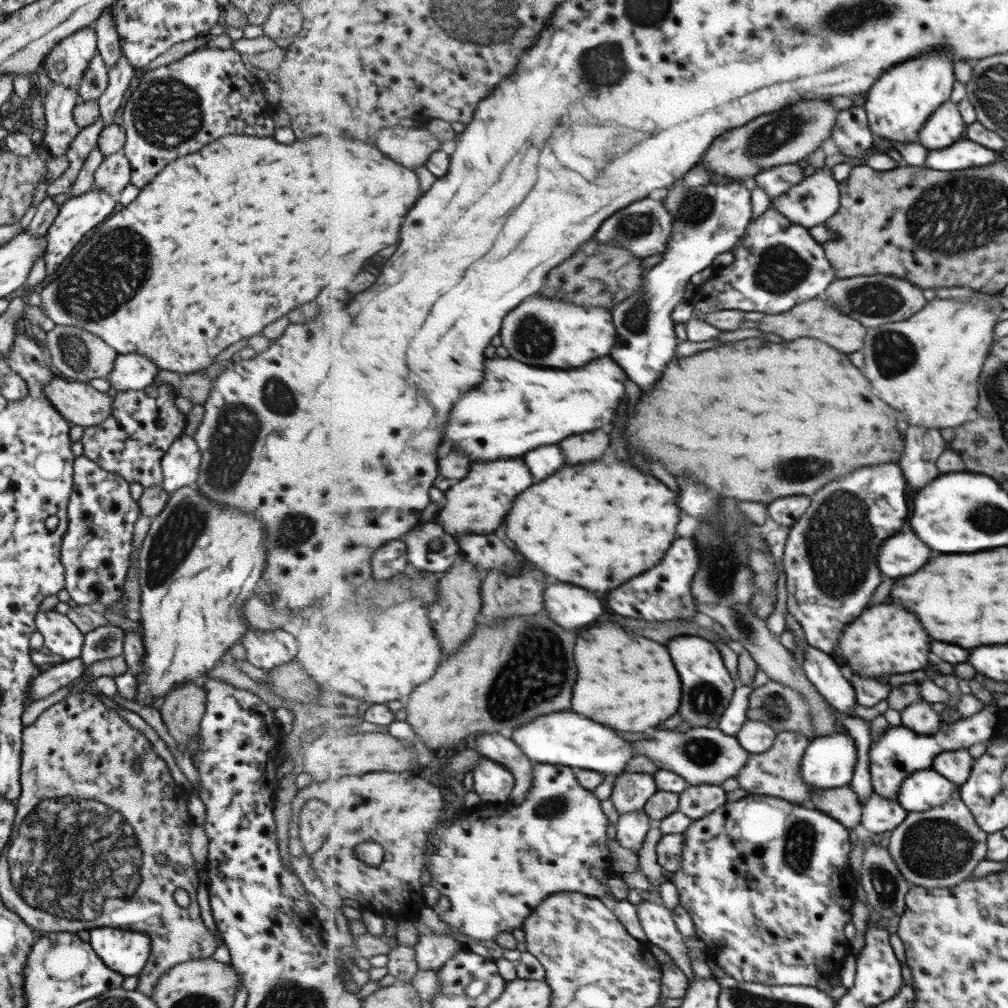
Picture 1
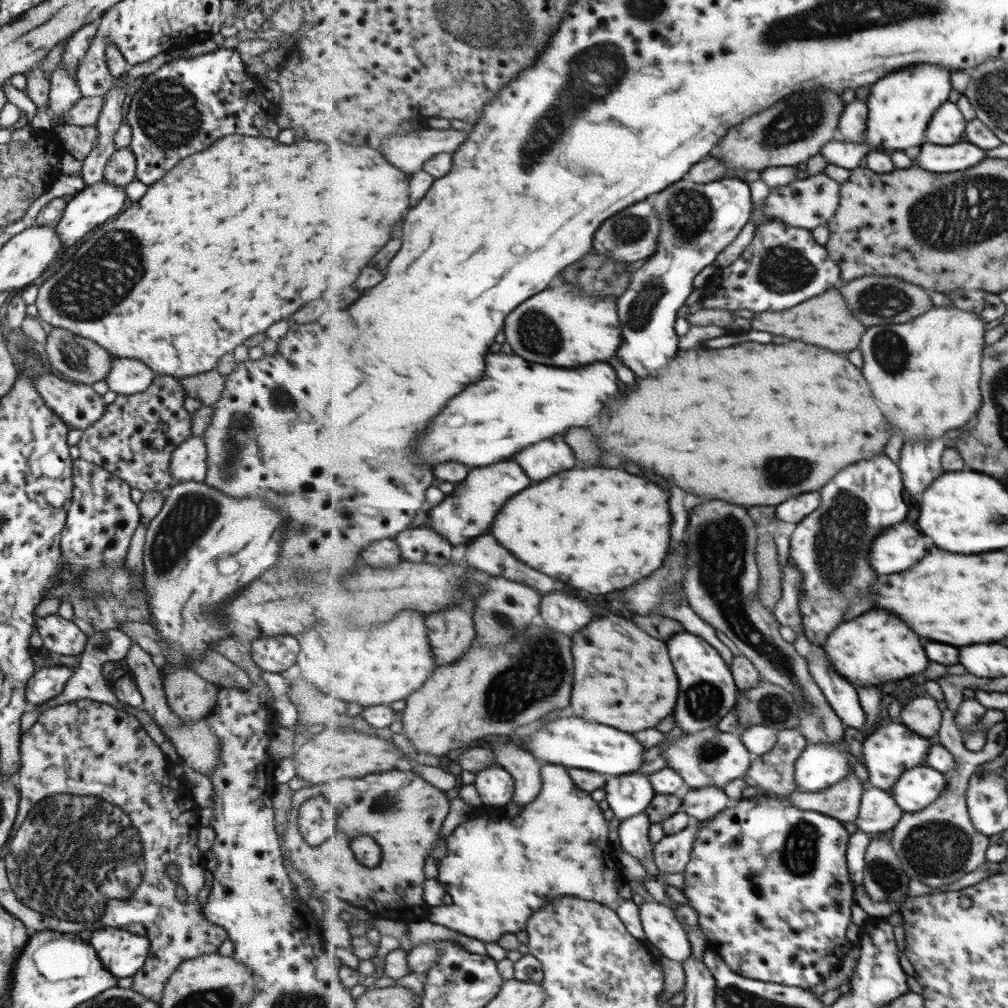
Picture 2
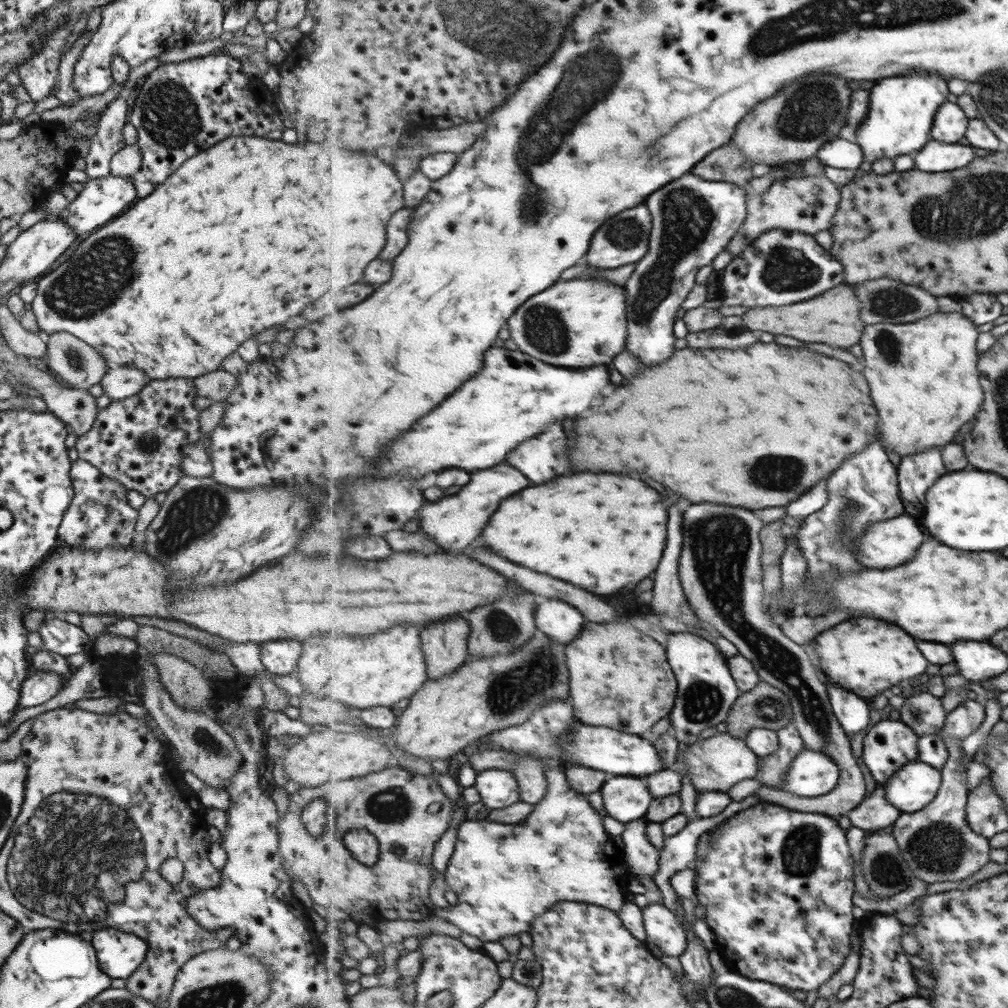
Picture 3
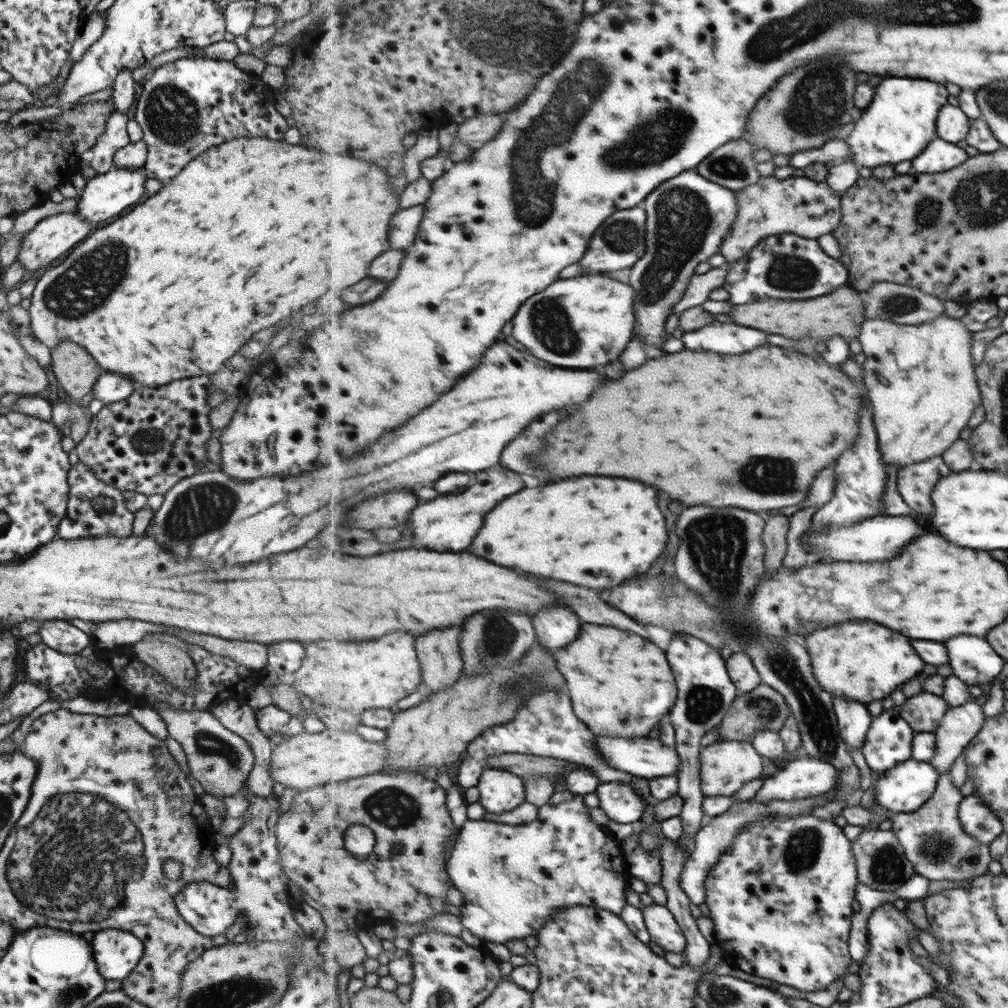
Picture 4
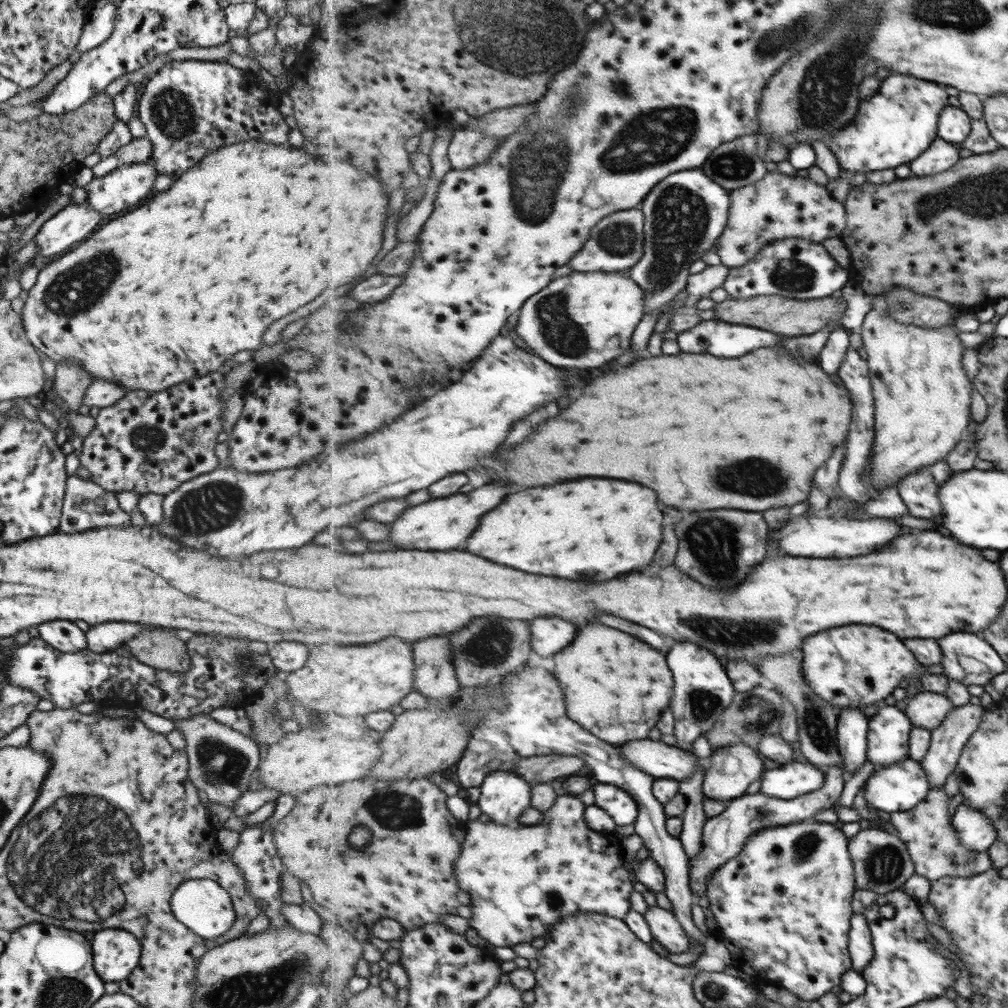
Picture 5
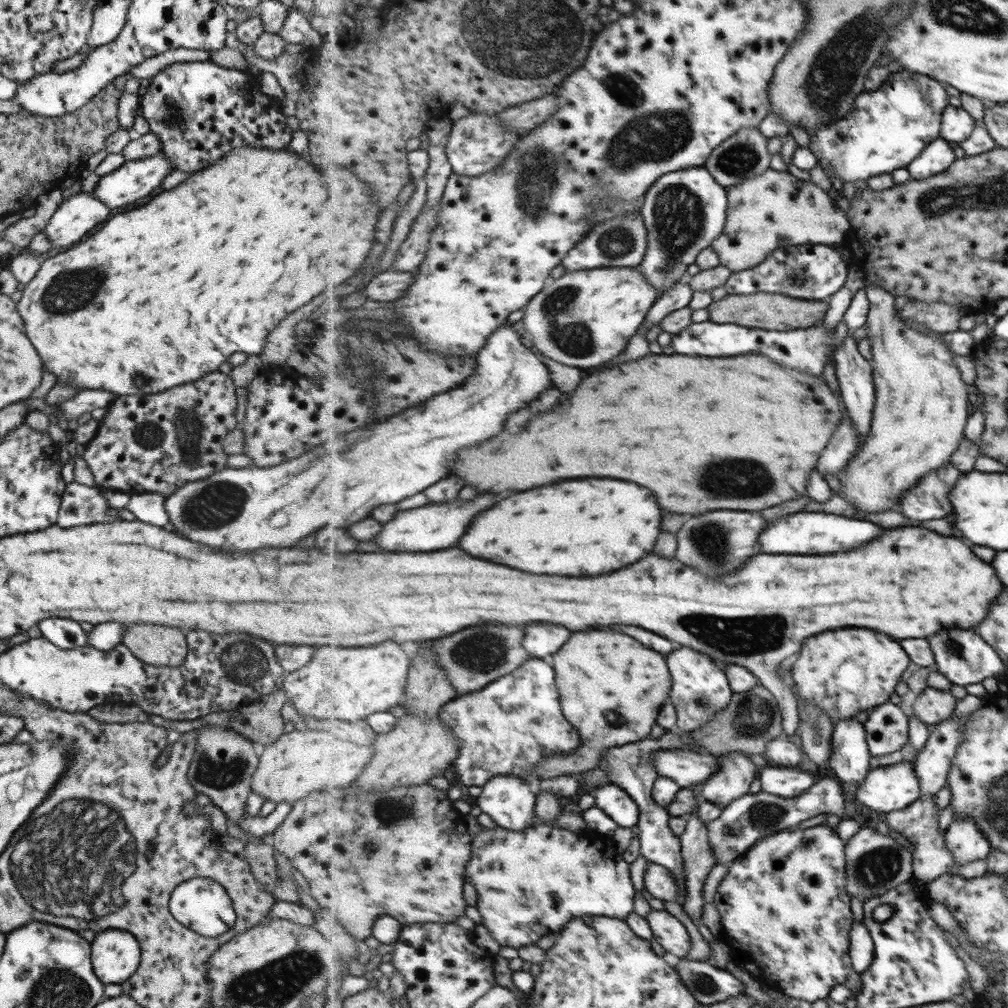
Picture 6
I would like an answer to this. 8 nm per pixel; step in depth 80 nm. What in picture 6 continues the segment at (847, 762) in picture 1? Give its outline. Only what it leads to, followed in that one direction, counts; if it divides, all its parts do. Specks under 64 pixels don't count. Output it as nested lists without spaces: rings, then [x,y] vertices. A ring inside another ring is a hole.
[[[766,765],[762,766],[765,770],[758,780],[761,780],[761,784],[763,784],[763,791],[782,798],[799,797],[819,782],[817,774],[805,772],[801,768],[779,768],[779,766],[767,768]]]

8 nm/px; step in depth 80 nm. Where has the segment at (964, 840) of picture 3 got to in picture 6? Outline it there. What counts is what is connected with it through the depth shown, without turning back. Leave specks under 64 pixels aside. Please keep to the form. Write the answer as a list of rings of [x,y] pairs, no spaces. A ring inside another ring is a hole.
[[[923,796],[921,800],[913,803],[911,807],[887,813],[883,817],[885,822],[887,822],[887,826],[899,832],[913,844],[915,858],[914,877],[925,884],[929,884],[949,873],[951,868],[956,869],[957,875],[961,874],[965,880],[973,880],[973,878],[985,876],[988,873],[988,859],[971,861],[965,864],[956,861],[954,852],[949,848],[946,841],[947,830],[941,830],[941,826],[939,826],[939,816],[939,808],[937,808],[937,802],[935,802],[935,796]]]

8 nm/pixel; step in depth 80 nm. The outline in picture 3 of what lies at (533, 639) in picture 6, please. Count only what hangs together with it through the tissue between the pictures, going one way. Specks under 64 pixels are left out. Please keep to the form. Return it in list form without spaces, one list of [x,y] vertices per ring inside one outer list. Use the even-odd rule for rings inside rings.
[[[547,598],[539,606],[537,626],[547,632],[551,638],[563,640],[565,644],[575,640],[583,630],[585,616],[571,604],[555,598]]]

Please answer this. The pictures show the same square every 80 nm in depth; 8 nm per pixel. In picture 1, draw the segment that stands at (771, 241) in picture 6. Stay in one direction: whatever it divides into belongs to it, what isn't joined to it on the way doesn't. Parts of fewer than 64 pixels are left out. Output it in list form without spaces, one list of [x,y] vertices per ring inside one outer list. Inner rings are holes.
[[[821,167],[809,174],[797,186],[789,192],[784,192],[779,198],[771,201],[769,208],[773,208],[787,215],[791,222],[798,223],[804,227],[819,226],[824,224],[838,213],[842,205],[842,189],[840,182],[835,178],[832,168]]]

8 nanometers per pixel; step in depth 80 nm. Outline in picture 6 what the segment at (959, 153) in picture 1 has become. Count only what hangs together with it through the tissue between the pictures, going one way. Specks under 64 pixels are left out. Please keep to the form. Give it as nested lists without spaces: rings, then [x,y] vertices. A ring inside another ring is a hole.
[[[939,137],[931,146],[927,146],[906,169],[911,178],[923,180],[945,172],[956,160],[953,145]]]

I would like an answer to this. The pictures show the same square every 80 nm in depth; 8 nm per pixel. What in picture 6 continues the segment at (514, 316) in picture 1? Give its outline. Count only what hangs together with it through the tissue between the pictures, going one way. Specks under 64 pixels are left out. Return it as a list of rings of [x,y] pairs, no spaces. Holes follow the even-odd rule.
[[[611,267],[601,270],[569,271],[557,280],[550,281],[546,289],[534,297],[524,309],[523,326],[532,343],[543,356],[567,366],[593,368],[619,356],[632,336],[645,324],[651,307],[660,292],[643,276],[640,268]]]

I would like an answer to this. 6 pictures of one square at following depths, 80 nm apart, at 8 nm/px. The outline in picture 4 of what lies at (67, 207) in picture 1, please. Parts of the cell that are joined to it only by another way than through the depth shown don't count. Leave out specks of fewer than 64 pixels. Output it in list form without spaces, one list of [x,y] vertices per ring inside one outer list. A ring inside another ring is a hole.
[[[143,167],[133,170],[111,168],[105,174],[95,175],[86,181],[78,196],[76,214],[94,228],[116,218],[143,199],[145,179]]]

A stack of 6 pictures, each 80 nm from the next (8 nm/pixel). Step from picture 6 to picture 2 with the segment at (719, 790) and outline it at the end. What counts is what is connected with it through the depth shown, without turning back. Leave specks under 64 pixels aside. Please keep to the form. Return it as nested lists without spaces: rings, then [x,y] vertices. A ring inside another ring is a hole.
[[[716,727],[700,730],[699,734],[664,740],[661,741],[661,747],[669,768],[679,773],[692,789],[709,786],[725,788],[729,782],[743,778],[753,760],[739,733],[721,732]]]

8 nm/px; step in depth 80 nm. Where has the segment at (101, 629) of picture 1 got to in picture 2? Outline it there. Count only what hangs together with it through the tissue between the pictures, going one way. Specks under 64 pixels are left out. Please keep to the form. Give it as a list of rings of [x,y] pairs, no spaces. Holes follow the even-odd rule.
[[[111,628],[107,630],[97,631],[95,634],[86,637],[85,646],[80,654],[77,656],[78,664],[74,666],[73,674],[65,683],[63,690],[53,698],[47,700],[41,708],[39,713],[45,709],[57,706],[58,704],[73,702],[79,699],[89,699],[92,701],[106,703],[111,707],[122,709],[119,700],[116,700],[114,693],[109,690],[109,685],[105,681],[105,677],[101,675],[101,665],[104,662],[118,661],[125,658],[125,653],[129,648],[131,640],[127,635],[120,631],[118,628]]]

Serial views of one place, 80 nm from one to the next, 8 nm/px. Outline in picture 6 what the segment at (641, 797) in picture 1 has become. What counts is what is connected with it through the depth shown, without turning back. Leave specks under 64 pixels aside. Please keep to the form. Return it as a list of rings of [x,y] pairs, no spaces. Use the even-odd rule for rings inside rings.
[[[605,785],[593,792],[596,807],[609,816],[618,826],[638,826],[641,808],[632,796],[616,785]]]

